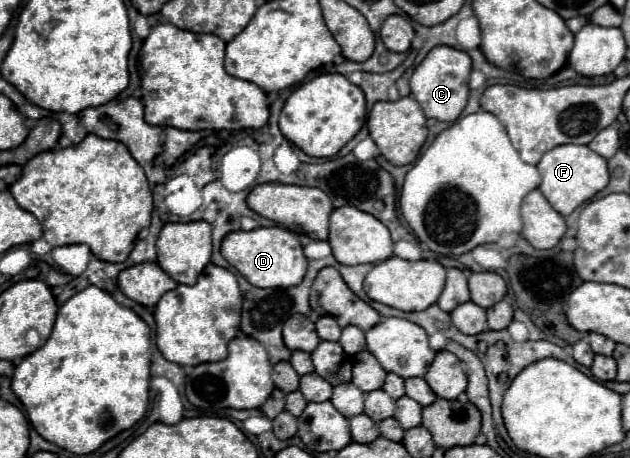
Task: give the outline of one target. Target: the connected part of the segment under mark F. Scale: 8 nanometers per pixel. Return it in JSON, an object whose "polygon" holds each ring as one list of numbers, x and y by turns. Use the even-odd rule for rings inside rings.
{"polygon":[[559,145,551,151,547,151,541,161,537,163,537,169,543,177,539,191,545,195,545,199,551,203,551,207,561,213,563,217,575,211,579,205,587,203,591,197,607,187,609,183,609,169,607,161,591,151,587,145]]}

